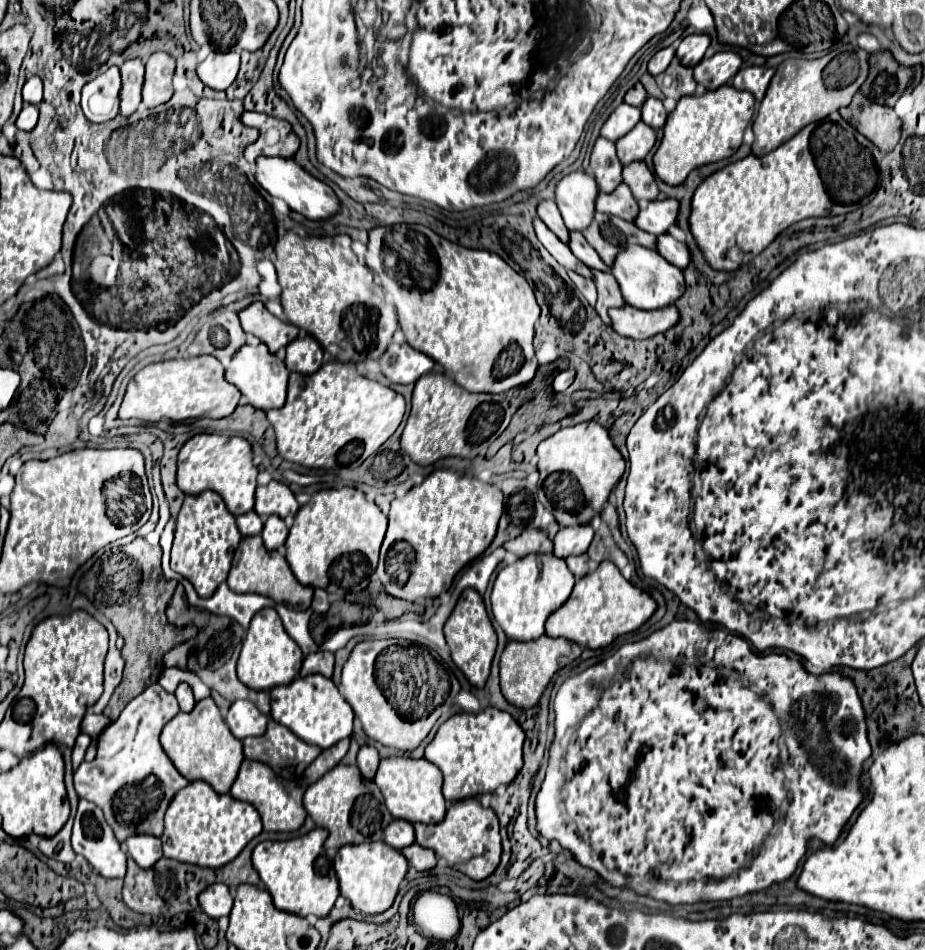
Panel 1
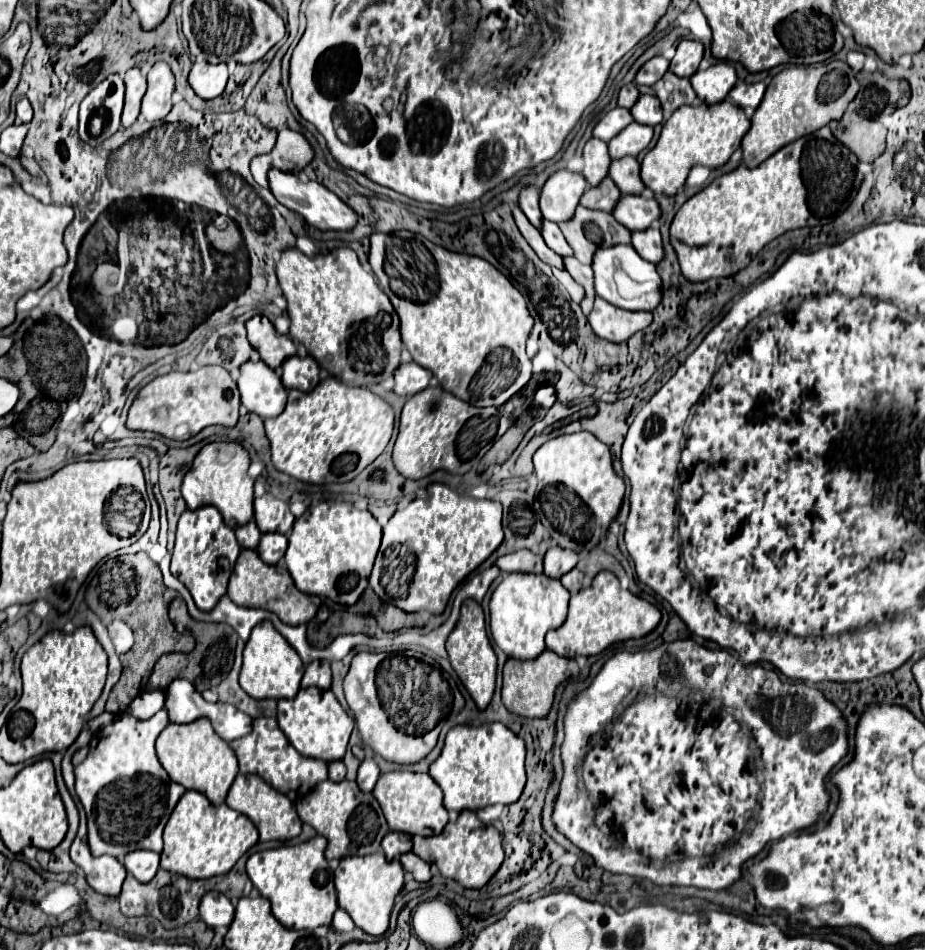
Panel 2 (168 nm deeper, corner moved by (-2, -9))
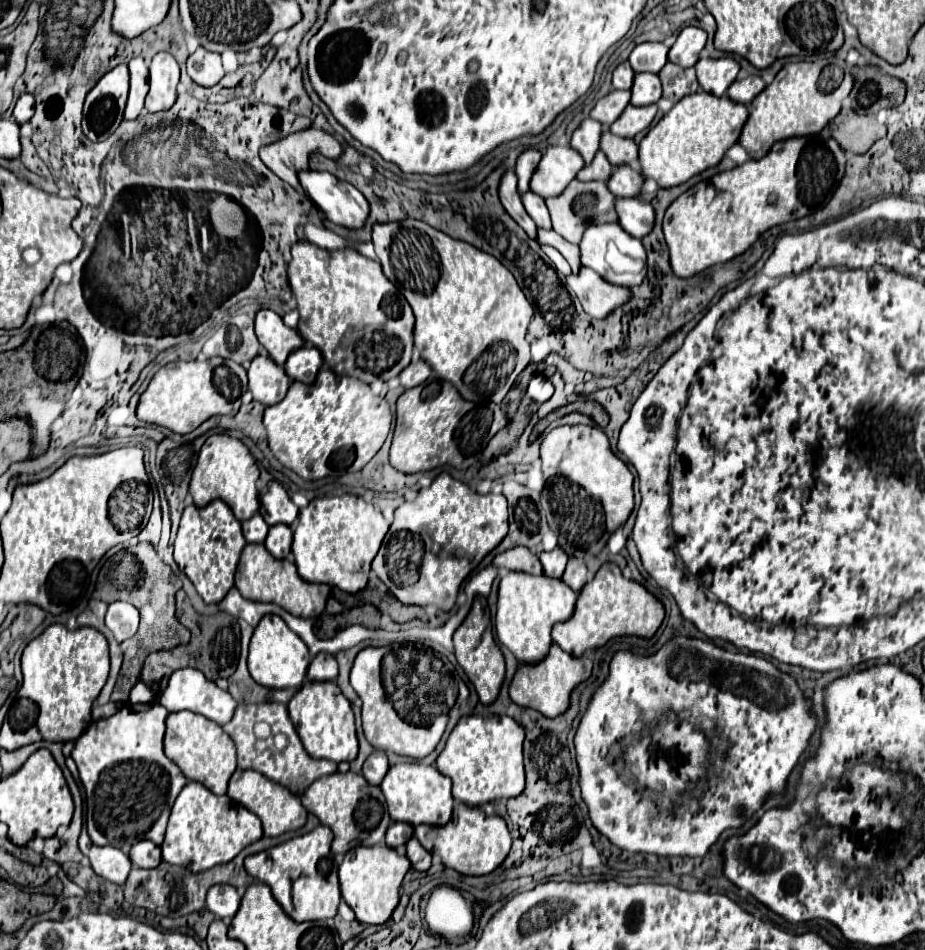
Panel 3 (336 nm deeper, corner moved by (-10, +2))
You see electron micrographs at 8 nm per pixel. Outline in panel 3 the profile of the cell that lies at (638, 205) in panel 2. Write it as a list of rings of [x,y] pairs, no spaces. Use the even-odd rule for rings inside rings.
[[[619,166],[615,168],[607,186],[617,198],[639,198],[643,182],[645,182],[643,176],[635,172],[631,166]]]

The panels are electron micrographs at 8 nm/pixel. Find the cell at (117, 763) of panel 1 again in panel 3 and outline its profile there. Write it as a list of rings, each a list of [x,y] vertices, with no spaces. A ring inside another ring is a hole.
[[[159,702],[123,706],[113,716],[93,722],[83,732],[83,736],[77,738],[71,758],[79,768],[79,778],[87,798],[85,800],[87,832],[97,846],[115,846],[127,854],[129,848],[139,840],[151,840],[155,844],[163,844],[173,802],[177,794],[183,790],[183,786],[187,784],[187,778],[183,776],[183,772],[163,752],[163,734],[165,734],[167,714],[169,714],[167,708],[161,706]]]

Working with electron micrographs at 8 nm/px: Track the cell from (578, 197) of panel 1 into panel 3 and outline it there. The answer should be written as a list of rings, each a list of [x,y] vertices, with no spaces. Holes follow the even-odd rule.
[[[549,146],[531,178],[531,190],[541,198],[563,194],[583,166],[585,162],[581,154],[577,154],[571,146]]]

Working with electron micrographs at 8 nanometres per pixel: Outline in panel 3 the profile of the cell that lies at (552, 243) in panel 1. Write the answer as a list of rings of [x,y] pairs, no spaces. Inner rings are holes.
[[[507,172],[499,184],[499,198],[505,206],[505,210],[513,216],[513,220],[527,232],[531,234],[531,238],[535,238],[535,220],[531,216],[527,216],[527,212],[523,210],[523,202],[519,202],[519,192],[517,192],[517,176],[513,172]]]

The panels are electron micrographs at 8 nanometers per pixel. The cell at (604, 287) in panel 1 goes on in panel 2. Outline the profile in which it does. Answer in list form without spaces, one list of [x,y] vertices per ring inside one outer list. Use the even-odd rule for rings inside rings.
[[[561,257],[563,259],[563,267],[565,271],[585,289],[585,297],[581,299],[581,311],[587,313],[587,309],[591,309],[591,301],[595,297],[595,291],[593,291],[593,281],[591,281],[591,267],[575,261],[575,257]]]

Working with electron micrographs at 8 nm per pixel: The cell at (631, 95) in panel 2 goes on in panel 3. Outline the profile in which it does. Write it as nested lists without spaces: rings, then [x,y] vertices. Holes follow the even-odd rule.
[[[623,62],[613,72],[613,88],[617,88],[617,90],[631,90],[633,78],[635,78],[635,72],[631,70],[631,64]]]

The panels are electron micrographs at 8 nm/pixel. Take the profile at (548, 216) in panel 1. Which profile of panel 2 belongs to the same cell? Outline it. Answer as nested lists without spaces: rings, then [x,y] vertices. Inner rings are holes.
[[[525,185],[521,189],[521,193],[519,193],[519,207],[525,213],[525,217],[535,227],[539,227],[539,219],[541,219],[541,213],[539,213],[539,189],[535,185]]]

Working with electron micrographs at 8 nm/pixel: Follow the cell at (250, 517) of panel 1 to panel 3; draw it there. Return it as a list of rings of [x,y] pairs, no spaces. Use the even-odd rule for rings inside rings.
[[[253,514],[241,526],[243,526],[243,536],[245,536],[247,542],[255,542],[255,544],[265,542],[269,526],[267,526],[267,522],[263,522],[263,516],[261,514]]]

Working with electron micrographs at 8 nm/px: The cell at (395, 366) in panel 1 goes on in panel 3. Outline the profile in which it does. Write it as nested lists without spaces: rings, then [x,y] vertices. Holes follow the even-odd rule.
[[[417,360],[417,362],[411,362],[401,374],[399,374],[399,380],[401,380],[401,386],[403,388],[415,388],[419,384],[423,384],[429,376],[431,376],[431,366],[427,366],[427,362],[423,360]]]

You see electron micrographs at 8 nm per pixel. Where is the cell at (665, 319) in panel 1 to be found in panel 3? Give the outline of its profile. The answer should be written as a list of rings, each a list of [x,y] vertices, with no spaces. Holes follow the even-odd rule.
[[[585,266],[579,274],[567,276],[565,286],[577,294],[577,298],[583,304],[583,310],[597,320],[611,316],[613,310],[625,306],[631,300],[631,292],[627,288],[609,284]]]

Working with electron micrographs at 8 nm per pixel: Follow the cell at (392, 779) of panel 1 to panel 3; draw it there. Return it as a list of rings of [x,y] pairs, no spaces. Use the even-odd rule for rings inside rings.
[[[419,762],[395,764],[389,768],[387,776],[383,778],[381,790],[387,800],[389,816],[395,822],[409,822],[411,826],[419,826],[419,824],[443,826],[451,820],[451,812],[453,812],[451,780],[433,766],[419,764]]]

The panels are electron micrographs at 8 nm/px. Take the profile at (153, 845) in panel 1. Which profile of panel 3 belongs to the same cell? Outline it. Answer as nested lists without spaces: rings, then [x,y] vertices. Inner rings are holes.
[[[143,840],[131,848],[129,858],[137,868],[157,868],[161,864],[161,848],[151,840]]]

